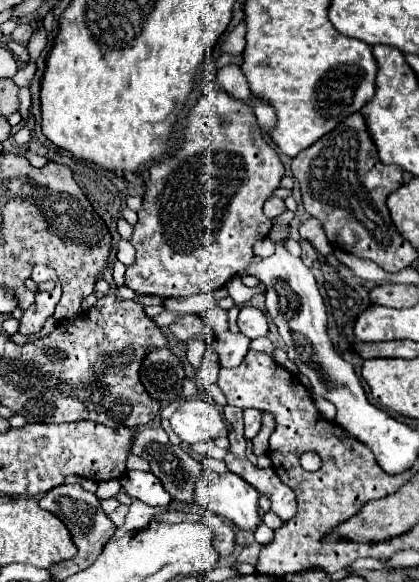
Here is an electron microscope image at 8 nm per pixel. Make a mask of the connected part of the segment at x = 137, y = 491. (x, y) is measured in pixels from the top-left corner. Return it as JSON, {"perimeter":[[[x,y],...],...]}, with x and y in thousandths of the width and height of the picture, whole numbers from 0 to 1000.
{"perimeter":[[[298,811],[284,821],[294,842],[322,856],[337,859],[356,869],[394,869],[408,863],[408,852],[399,849],[399,842],[384,835],[384,828],[360,814],[360,811]]]}

